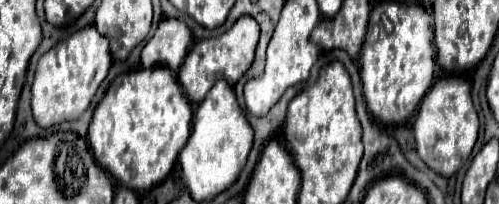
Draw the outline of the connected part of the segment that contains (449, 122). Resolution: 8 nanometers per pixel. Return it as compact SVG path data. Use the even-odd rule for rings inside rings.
M461 77L439 79L425 95L413 123L417 155L441 177L455 175L469 159L477 141L479 117L471 101L471 83Z

